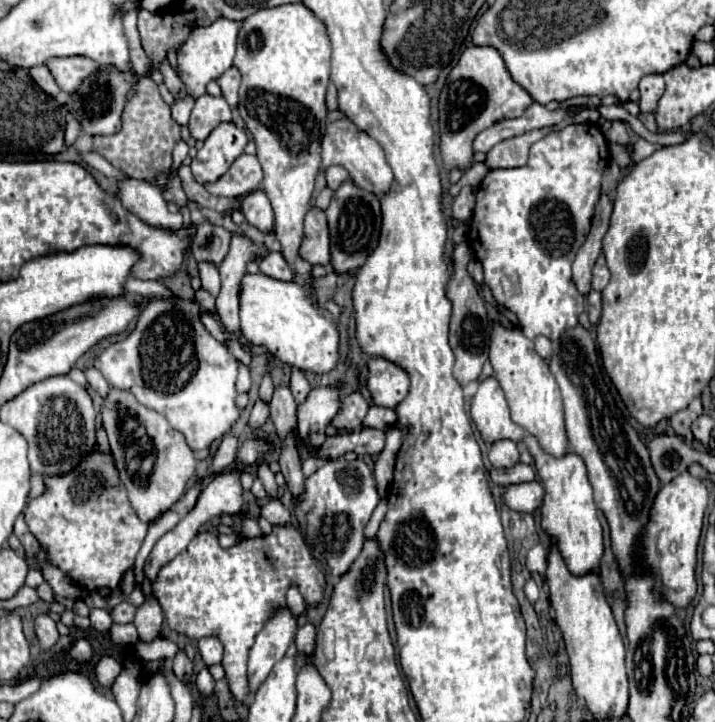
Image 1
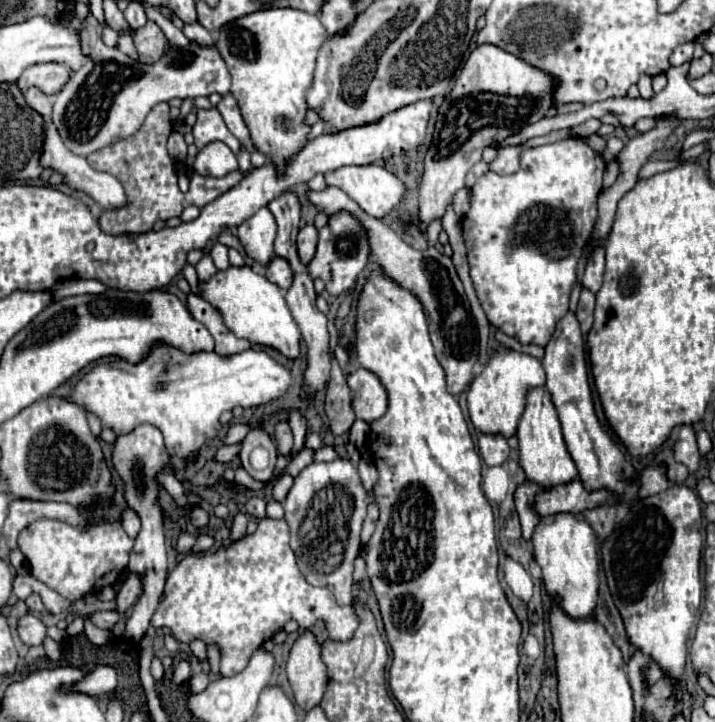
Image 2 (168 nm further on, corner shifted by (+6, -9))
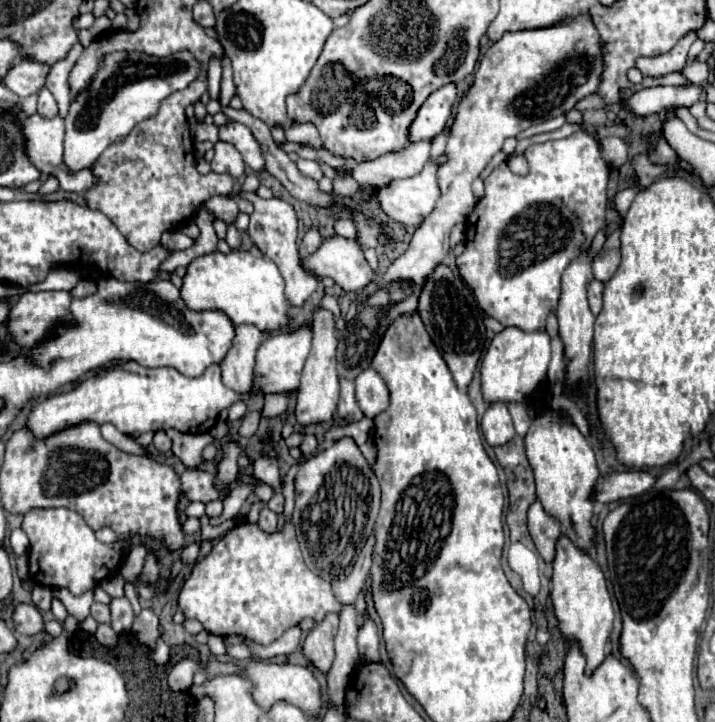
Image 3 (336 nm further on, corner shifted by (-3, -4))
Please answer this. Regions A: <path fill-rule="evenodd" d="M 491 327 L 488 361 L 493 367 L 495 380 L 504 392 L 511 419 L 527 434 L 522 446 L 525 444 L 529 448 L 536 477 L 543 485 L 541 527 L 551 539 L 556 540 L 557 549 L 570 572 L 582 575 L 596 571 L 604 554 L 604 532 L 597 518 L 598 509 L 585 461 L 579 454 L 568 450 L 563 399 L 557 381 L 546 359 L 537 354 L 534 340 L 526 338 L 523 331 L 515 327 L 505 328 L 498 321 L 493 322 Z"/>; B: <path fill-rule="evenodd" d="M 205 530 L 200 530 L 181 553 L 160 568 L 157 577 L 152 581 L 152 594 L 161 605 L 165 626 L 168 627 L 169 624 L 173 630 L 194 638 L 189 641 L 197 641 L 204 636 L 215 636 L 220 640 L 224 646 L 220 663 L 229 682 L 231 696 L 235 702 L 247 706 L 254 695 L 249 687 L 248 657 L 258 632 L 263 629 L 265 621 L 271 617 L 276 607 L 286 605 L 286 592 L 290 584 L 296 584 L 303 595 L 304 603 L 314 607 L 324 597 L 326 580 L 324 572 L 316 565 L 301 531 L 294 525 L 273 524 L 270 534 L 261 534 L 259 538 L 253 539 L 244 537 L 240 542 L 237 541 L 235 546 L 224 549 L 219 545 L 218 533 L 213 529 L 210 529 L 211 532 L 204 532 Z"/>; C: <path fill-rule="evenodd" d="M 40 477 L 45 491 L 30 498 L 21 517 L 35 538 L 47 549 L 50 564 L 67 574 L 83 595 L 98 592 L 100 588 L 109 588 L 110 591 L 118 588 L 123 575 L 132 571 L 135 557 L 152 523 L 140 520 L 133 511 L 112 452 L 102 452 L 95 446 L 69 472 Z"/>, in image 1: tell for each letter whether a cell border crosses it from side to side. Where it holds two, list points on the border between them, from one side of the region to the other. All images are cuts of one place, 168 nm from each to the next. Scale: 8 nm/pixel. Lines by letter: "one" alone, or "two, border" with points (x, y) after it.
A: two, border (526, 435), (533, 436), (546, 452), (555, 456), (561, 455), (567, 449)
B: one
C: one

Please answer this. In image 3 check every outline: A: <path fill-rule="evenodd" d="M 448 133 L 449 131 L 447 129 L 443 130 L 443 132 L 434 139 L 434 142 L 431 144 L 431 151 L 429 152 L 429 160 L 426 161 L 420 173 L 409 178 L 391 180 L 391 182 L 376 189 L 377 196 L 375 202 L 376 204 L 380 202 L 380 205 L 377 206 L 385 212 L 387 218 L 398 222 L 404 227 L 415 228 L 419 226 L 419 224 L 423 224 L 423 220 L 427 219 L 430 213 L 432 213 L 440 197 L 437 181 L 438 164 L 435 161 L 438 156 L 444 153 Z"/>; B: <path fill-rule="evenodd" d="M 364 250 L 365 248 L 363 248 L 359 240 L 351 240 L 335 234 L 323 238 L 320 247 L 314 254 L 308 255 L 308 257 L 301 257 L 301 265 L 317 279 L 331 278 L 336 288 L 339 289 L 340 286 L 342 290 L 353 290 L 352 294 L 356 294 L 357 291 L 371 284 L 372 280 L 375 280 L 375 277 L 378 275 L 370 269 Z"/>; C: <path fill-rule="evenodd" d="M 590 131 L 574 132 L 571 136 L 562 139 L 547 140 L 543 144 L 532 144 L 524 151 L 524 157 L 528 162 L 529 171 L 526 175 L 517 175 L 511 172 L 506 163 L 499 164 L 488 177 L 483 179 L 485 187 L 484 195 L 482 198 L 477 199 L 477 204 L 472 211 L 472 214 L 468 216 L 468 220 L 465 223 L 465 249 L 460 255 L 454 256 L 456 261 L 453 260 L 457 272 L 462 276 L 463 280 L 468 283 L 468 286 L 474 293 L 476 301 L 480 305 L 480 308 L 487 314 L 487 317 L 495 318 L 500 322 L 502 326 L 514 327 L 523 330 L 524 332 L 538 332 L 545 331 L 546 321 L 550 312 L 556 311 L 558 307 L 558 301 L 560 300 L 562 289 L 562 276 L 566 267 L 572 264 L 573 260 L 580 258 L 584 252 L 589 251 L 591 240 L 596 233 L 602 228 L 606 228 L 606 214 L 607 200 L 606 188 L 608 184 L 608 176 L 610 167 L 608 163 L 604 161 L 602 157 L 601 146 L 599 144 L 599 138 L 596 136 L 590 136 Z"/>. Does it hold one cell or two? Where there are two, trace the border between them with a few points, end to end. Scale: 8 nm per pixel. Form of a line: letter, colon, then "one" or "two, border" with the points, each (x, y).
A: one
B: one
C: one

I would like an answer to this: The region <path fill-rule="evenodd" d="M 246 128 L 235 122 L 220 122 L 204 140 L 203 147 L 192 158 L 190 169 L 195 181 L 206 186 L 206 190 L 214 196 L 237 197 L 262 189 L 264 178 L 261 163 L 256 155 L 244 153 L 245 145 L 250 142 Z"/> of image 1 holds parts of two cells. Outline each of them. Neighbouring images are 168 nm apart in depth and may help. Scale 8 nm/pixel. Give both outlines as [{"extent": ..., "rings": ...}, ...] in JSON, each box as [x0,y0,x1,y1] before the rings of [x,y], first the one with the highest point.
[{"extent":[190,121,250,186],"rings":[[[233,121],[220,122],[192,158],[190,169],[195,181],[203,186],[217,182],[237,157],[244,154],[245,145],[250,140],[246,128]]]},{"extent":[206,153,263,199],"rings":[[[244,153],[217,182],[207,184],[206,190],[214,196],[243,199],[249,192],[262,189],[263,178],[262,166],[256,155]]]}]

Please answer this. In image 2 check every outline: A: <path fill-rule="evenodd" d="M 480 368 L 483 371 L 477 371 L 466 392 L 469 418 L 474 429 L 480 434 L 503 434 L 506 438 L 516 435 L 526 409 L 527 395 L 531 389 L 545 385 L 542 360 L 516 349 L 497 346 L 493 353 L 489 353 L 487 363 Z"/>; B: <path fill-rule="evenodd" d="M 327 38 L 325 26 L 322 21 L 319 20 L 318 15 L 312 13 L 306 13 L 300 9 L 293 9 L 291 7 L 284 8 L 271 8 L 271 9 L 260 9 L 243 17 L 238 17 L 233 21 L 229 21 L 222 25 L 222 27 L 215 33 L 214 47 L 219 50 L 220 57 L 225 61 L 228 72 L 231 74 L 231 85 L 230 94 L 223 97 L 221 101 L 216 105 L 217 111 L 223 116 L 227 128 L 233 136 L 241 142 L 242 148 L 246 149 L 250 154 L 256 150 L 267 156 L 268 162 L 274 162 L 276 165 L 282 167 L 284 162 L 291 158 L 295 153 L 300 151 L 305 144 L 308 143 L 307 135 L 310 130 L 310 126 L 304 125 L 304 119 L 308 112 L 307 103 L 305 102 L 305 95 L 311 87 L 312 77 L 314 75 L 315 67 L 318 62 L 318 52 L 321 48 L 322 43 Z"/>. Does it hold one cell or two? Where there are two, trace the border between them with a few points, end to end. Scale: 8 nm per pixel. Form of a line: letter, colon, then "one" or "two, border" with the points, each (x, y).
A: one
B: two, border (230, 93), (236, 101), (240, 115), (256, 149)

